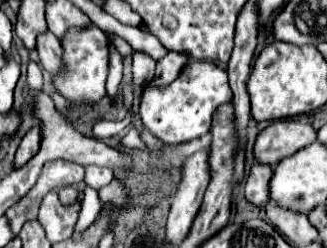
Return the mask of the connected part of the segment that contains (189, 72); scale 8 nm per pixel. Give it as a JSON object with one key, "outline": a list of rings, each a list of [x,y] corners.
{"outline":[[[191,59],[179,73],[179,77],[169,85],[145,85],[141,91],[139,117],[143,125],[151,131],[159,141],[173,145],[185,143],[197,137],[203,137],[211,131],[213,113],[217,107],[231,101],[231,89],[227,83],[227,71],[213,61],[197,61]]]}

